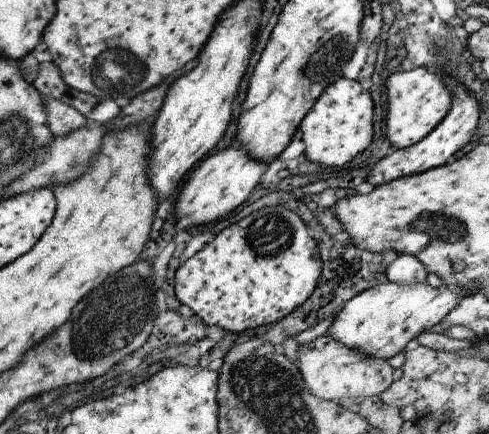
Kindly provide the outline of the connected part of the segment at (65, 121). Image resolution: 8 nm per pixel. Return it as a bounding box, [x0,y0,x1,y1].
[44,97,86,139]

